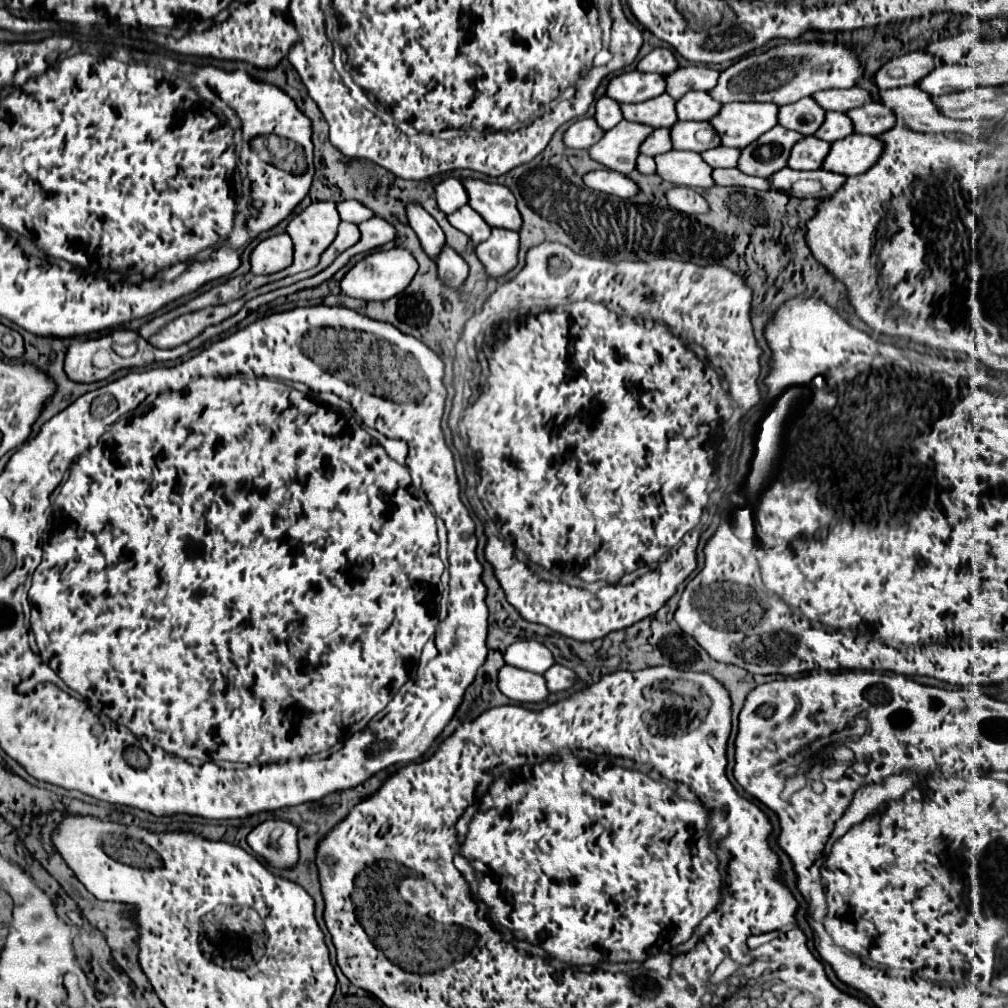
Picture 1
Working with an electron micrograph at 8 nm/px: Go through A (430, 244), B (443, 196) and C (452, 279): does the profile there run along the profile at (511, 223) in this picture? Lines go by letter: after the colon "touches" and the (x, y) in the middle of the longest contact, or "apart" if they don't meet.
A: apart
B: touches (465, 191)
C: apart

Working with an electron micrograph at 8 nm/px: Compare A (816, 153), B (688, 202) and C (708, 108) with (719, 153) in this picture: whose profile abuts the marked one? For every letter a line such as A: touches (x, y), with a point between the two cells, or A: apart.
A: apart
B: apart
C: apart

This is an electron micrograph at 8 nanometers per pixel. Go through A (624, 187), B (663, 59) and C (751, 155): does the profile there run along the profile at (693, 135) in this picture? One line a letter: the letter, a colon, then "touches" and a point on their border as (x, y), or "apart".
A: apart
B: apart
C: apart

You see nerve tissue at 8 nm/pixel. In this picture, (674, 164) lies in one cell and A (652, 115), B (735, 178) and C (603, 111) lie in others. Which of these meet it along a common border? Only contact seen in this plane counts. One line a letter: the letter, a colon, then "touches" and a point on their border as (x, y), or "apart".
A: apart
B: touches (712, 177)
C: apart

